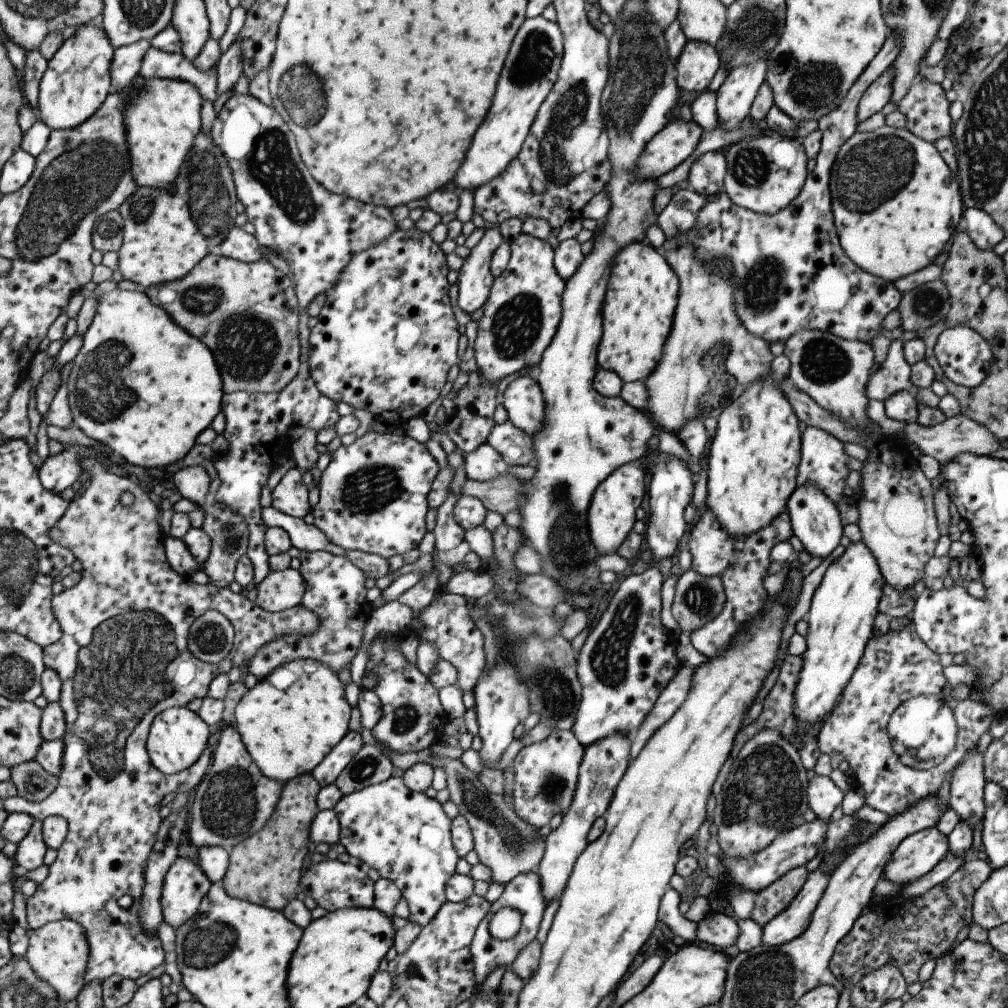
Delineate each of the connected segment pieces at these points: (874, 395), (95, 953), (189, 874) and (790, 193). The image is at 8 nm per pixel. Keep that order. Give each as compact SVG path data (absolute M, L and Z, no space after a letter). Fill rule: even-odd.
M902 341L890 342L885 360L879 369L869 375L866 384L866 397L871 400L886 401L892 394L909 391L913 388L910 381L910 366L904 361Z
M86 460L87 472L93 474L91 479L91 486L83 493L76 495L70 502L70 507L65 516L59 520L59 522L50 530L51 538L57 541L60 545L63 545L69 550L73 550L76 558L82 564L82 579L80 583L77 583L73 588L64 589L63 592L54 596L53 605L55 616L58 617L59 624L62 625L63 636L58 643L52 644L50 647L44 648L44 661L47 669L56 670L62 680L62 695L60 698L60 705L66 714L66 735L65 743L65 756L62 773L60 774L60 783L57 790L44 801L35 803L28 801L26 798L19 795L13 798L3 799L5 808L9 814L11 813L27 813L34 816L35 819L44 821L50 816L64 816L70 824L70 831L65 839L65 842L58 850L58 859L53 862L49 867L49 873L47 878L39 884L37 891L33 896L26 899L27 903L27 920L29 922L29 928L38 929L51 921L60 921L63 919L71 919L79 921L79 924L86 928L88 941L90 942L90 964L88 965L88 974L86 975L86 984L94 980L107 980L109 976L113 974L119 974L128 979L137 980L145 974L149 974L151 970L155 970L157 966L161 966L165 962L165 950L163 950L163 944L157 937L153 937L145 932L142 927L139 911L141 908L144 886L146 883L146 866L147 861L150 859L151 851L154 850L154 846L157 840L157 835L160 829L160 824L164 818L161 818L161 804L163 804L163 798L167 794L179 794L179 792L191 792L199 784L203 783L205 775L210 767L209 751L205 751L202 754L202 758L198 760L185 775L173 776L166 775L159 770L150 757L148 751L148 738L150 737L150 730L153 726L153 721L157 715L161 715L163 711L170 709L171 707L185 707L191 700L195 698L201 698L205 700L209 697L211 683L223 673L231 672L233 668L239 668L244 664L247 664L251 660L251 657L258 651L259 647L268 643L275 637L281 636L306 636L310 632L313 632L318 625L318 618L314 613L305 610L300 604L297 607L290 608L287 611L279 611L278 613L270 613L269 611L259 608L259 605L253 604L247 599L245 591L239 590L237 587L229 587L228 589L217 588L213 583L208 582L205 585L195 584L190 581L188 576L178 573L168 561L166 553L166 541L164 534L161 533L161 526L159 526L159 518L161 518L160 506L157 499L152 494L152 490L141 489L138 485L130 482L127 477L121 477L117 473L109 473L104 468L105 464L97 463L96 460ZM131 490L135 495L135 500L130 506L123 506L121 504L121 492L127 492ZM209 609L215 609L221 611L227 618L233 623L236 628L236 637L234 640L234 647L229 657L218 665L206 663L198 657L196 657L188 647L189 632L191 625L199 618L203 616ZM128 894L133 898L133 904L123 910L119 906L119 898Z
M178 858L164 882L162 907L164 922L175 932L189 923L202 907L202 900L214 882L199 864Z
M772 133L745 137L723 150L726 173L723 190L734 205L747 210L774 215L785 208L801 190L807 176L807 157L802 141L785 139Z

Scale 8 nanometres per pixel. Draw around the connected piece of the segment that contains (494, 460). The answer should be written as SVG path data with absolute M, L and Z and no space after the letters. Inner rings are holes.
M487 442L480 444L474 451L468 452L464 458L466 478L472 481L488 481L503 474L507 465L503 457L495 452Z

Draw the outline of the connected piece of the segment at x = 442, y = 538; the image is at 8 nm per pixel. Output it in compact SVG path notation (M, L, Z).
M453 493L447 494L441 506L438 506L436 524L430 535L435 548L448 550L455 548L464 540L464 530L456 523L453 516L453 505L457 497Z

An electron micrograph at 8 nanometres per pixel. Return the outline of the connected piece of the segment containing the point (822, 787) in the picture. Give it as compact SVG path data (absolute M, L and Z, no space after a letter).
M815 774L808 780L806 800L817 819L828 822L831 812L843 802L844 796L829 777Z

